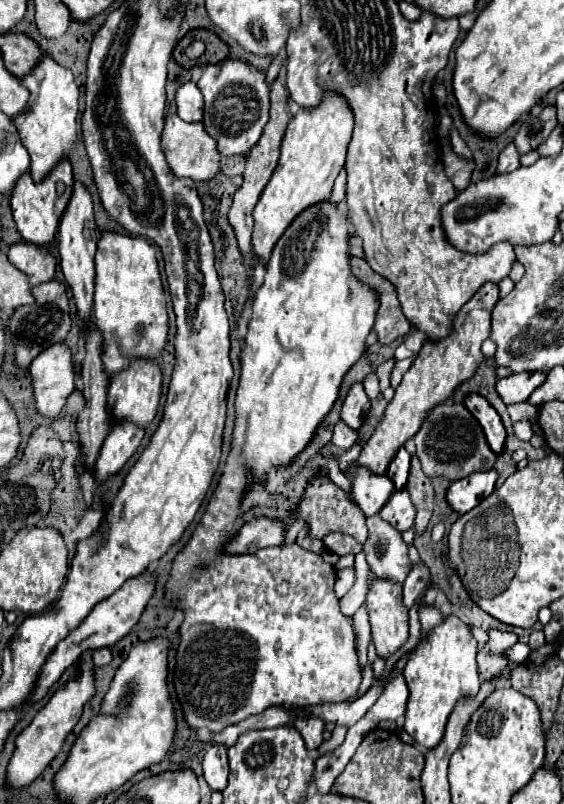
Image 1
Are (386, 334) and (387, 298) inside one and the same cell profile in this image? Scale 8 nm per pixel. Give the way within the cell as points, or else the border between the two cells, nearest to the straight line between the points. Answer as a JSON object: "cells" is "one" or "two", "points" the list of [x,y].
{"cells":"one","points":[[388,316]]}

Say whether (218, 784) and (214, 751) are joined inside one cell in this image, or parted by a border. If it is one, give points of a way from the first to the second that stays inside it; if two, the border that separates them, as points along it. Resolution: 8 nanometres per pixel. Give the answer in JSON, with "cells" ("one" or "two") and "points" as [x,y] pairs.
{"cells":"one","points":[[215,767]]}

